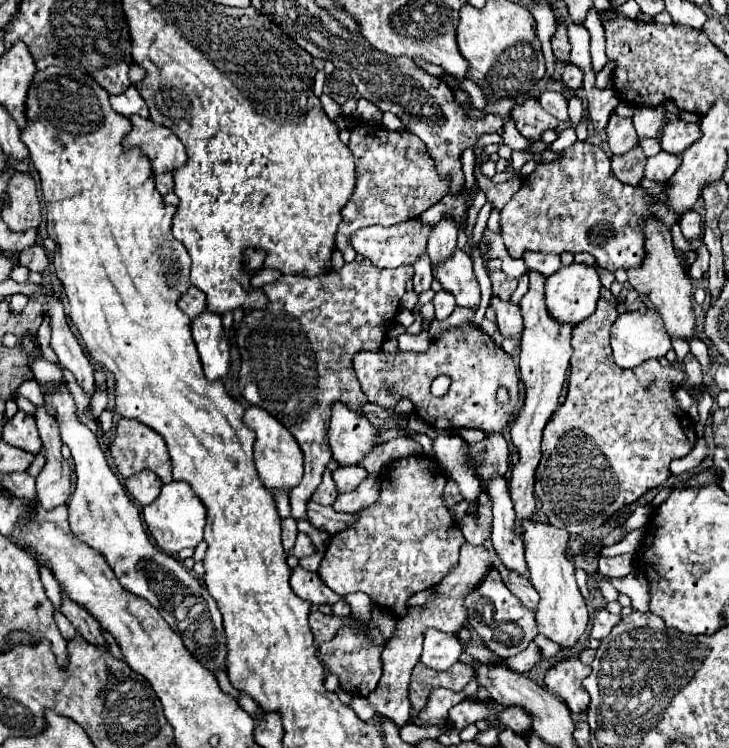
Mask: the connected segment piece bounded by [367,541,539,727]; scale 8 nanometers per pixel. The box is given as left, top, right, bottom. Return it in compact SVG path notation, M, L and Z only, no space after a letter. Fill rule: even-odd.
M485 541L479 547L473 545L463 545L461 547L461 559L459 565L439 583L433 587L433 595L431 599L421 605L421 607L411 607L409 613L403 619L397 619L397 631L395 637L387 643L385 651L383 651L383 677L375 689L375 693L371 693L367 697L367 701L371 703L371 707L375 709L377 715L383 715L387 719L391 719L393 723L397 723L397 727L405 725L411 717L411 703L407 697L407 687L409 687L409 677L411 677L411 669L415 667L415 663L419 661L421 655L421 645L423 645L423 633L429 627L435 627L443 633L457 633L459 627L463 627L463 623L467 621L467 609L463 607L463 599L469 591L473 591L479 581L483 579L483 575L487 573L489 567L497 567L505 585L509 587L509 591L521 599L521 603L531 609L535 613L537 605L539 605L539 593L535 593L535 587L531 585L531 581L527 581L527 577L521 577L517 573L511 573L509 569L503 567L503 563L499 561L499 557L493 551L491 541Z

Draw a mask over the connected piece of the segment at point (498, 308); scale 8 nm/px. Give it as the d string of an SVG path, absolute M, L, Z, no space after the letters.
M491 295L491 307L497 313L497 327L505 337L521 335L523 331L523 319L519 313L519 307L511 303L511 299L503 301L497 295Z

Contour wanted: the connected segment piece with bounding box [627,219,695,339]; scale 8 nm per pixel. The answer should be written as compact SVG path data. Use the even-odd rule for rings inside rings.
M649 219L645 223L645 247L647 247L647 257L639 269L629 269L629 283L633 289L639 293L645 293L657 313L661 315L667 333L673 339L691 339L695 337L695 311L693 311L693 285L683 269L679 257L675 255L673 243L671 243L671 233L663 227L659 219Z

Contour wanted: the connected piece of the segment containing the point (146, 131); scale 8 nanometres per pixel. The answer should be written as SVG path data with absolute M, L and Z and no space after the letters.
M139 115L129 119L133 129L125 136L122 146L124 150L139 147L151 159L155 175L179 169L187 161L185 147L173 131Z

